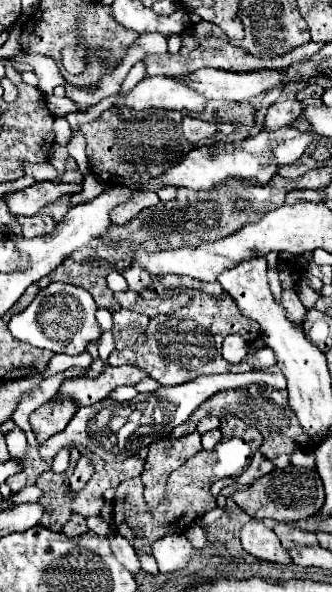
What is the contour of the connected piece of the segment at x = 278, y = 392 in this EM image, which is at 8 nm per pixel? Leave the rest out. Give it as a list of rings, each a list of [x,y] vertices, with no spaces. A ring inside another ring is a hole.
[[[247,385],[241,389],[227,389],[225,393],[217,393],[217,397],[209,397],[209,401],[205,401],[205,405],[201,405],[201,409],[197,409],[197,413],[193,413],[193,417],[189,417],[189,421],[185,421],[185,425],[179,425],[177,429],[173,429],[171,435],[173,437],[187,435],[207,415],[213,415],[219,419],[225,415],[235,415],[241,421],[245,421],[247,425],[255,425],[255,429],[263,435],[263,445],[259,447],[259,451],[265,459],[273,461],[275,467],[287,467],[291,453],[307,441],[297,417],[293,415],[293,411],[287,405],[285,389],[269,389],[265,385]]]

